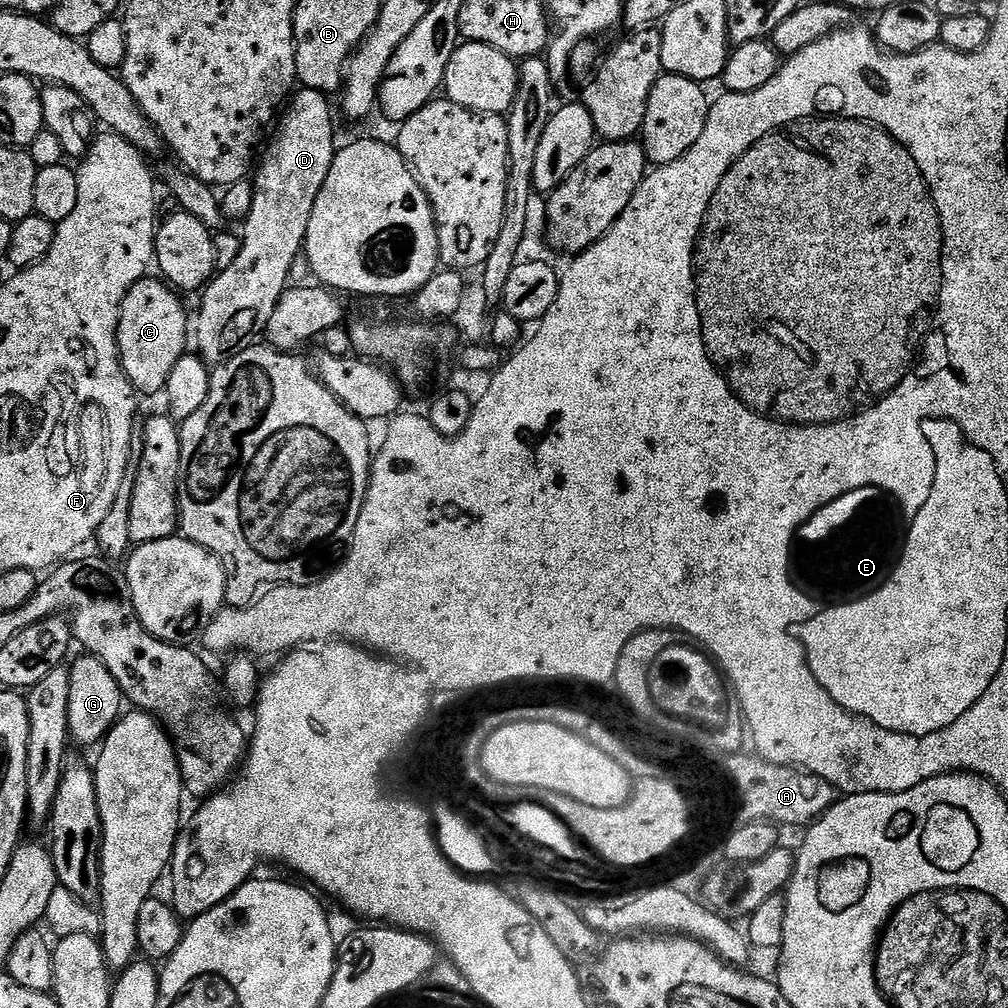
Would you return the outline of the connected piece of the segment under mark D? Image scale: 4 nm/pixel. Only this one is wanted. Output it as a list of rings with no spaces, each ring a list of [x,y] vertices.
[[[301,87],[299,91],[287,101],[259,157],[252,185],[254,206],[250,206],[250,214],[242,221],[244,232],[242,231],[238,258],[234,258],[230,266],[219,269],[212,277],[210,283],[203,289],[204,297],[200,300],[200,313],[194,316],[194,344],[200,347],[199,355],[208,366],[223,364],[225,360],[235,356],[253,339],[252,331],[259,324],[261,327],[262,321],[266,322],[270,314],[274,314],[278,298],[282,298],[282,294],[289,287],[288,271],[295,266],[296,255],[301,255],[306,230],[310,226],[310,214],[314,214],[314,202],[326,182],[326,174],[330,174],[330,166],[338,151],[336,132],[332,129],[329,97],[313,88]]]

